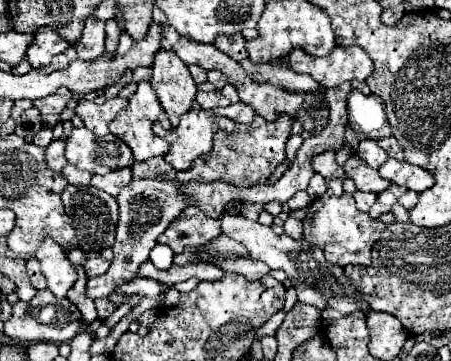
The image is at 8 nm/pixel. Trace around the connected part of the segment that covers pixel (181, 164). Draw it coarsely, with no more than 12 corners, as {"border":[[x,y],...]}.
{"border":[[189,110],[177,128],[153,124],[171,148],[175,170],[211,152],[217,130],[233,132],[235,122],[211,110]]}

